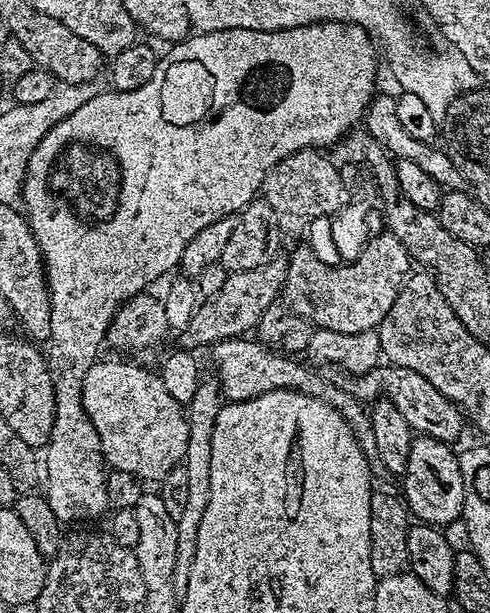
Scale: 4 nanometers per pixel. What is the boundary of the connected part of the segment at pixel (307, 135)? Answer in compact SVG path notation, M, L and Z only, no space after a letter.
M317 21L315 25L297 25L291 29L277 29L276 31L260 31L259 29L212 29L209 31L198 31L186 38L185 41L179 41L171 44L170 49L164 52L158 58L158 66L156 72L153 73L152 79L148 79L148 83L144 83L144 87L136 87L136 91L109 91L110 93L99 92L92 99L88 99L88 103L84 103L84 107L80 107L76 111L72 111L72 115L68 115L68 119L64 119L60 123L56 123L56 127L52 127L44 135L44 139L40 139L38 146L32 151L32 155L26 164L26 179L22 183L21 204L26 204L24 208L24 216L30 222L31 231L33 231L43 255L43 263L46 266L47 287L50 289L51 297L51 337L48 342L48 360L50 362L50 374L52 375L52 383L54 384L54 394L56 395L56 419L52 423L52 431L50 432L50 440L45 446L44 452L44 477L46 473L46 489L44 488L44 496L46 501L52 507L52 511L56 511L56 519L63 523L69 521L94 521L102 512L105 514L110 509L110 500L108 499L108 491L106 490L106 475L108 466L106 459L102 455L102 447L100 445L100 435L96 435L96 427L92 427L92 419L88 419L88 415L84 411L84 403L82 402L82 384L84 383L84 375L88 375L88 367L92 367L94 362L99 360L100 353L98 348L103 348L106 332L114 318L114 312L118 310L119 305L126 301L129 297L143 292L150 284L153 283L154 277L158 277L162 273L162 269L166 269L170 265L170 261L174 263L181 262L184 255L184 247L188 247L188 243L196 235L196 231L200 231L204 227L208 227L208 223L212 223L220 215L218 209L218 185L242 185L242 201L249 203L259 196L262 184L266 182L266 177L272 171L272 167L276 163L280 163L288 155L292 155L301 149L313 149L315 147L329 147L335 145L340 138L351 132L365 118L366 111L370 107L370 102L376 96L376 88L374 89L374 76L380 73L380 57L374 54L375 38L368 32L366 26L359 25L353 21Z

